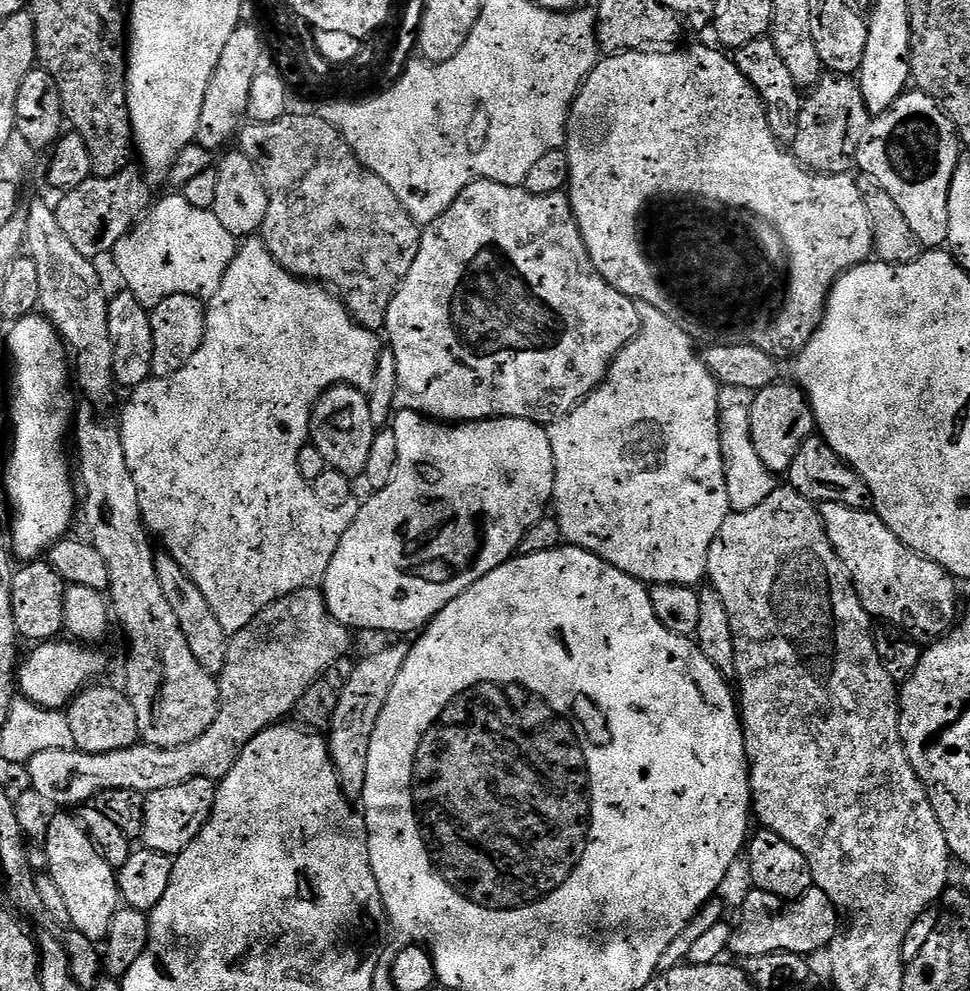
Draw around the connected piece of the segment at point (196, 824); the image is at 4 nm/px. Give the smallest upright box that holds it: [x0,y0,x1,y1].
[143,778,217,857]

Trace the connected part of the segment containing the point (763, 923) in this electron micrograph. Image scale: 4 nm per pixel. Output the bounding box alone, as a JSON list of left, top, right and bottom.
[730,886,842,958]

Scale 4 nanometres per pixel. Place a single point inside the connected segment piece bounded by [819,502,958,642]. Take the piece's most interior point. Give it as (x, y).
(895, 585)

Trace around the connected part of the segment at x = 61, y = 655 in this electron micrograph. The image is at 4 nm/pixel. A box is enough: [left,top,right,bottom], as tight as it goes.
[18,642,104,709]

